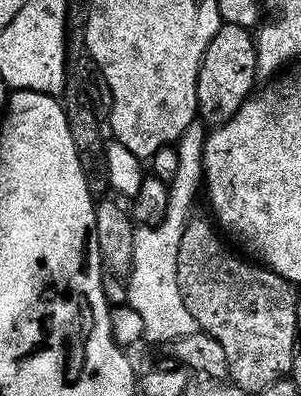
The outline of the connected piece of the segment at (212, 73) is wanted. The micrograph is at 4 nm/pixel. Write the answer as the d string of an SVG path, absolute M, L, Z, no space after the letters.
M223 24L204 55L198 76L197 116L202 125L217 127L228 124L240 111L243 103L250 100L256 87L254 81L258 78L258 56L254 50L254 37L251 32L241 25Z

